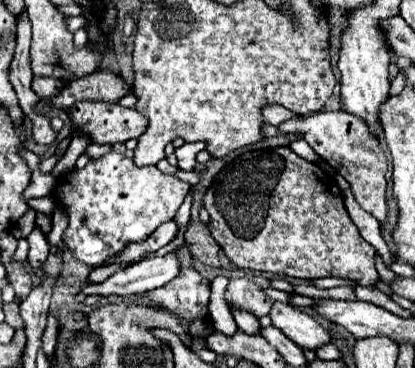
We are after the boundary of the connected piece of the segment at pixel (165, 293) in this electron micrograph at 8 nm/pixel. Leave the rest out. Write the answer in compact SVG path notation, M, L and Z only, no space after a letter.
M183 243L173 253L177 255L179 265L181 265L179 275L175 279L171 279L167 285L143 293L135 303L137 305L145 305L145 307L157 307L157 309L171 311L173 315L177 315L179 319L183 319L187 323L191 323L195 319L209 321L209 307L207 305L209 305L209 297L211 297L211 285L209 285L209 281L199 271L193 269L193 265L191 265L191 245Z

